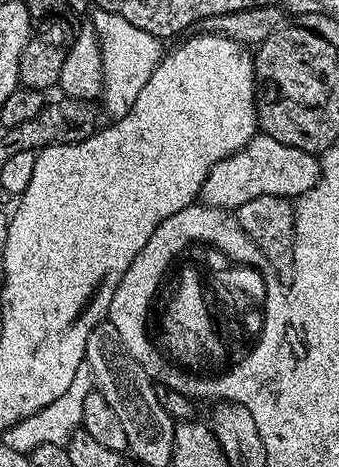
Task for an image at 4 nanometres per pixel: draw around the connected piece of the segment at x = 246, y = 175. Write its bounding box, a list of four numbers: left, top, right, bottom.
[201,134,321,210]

